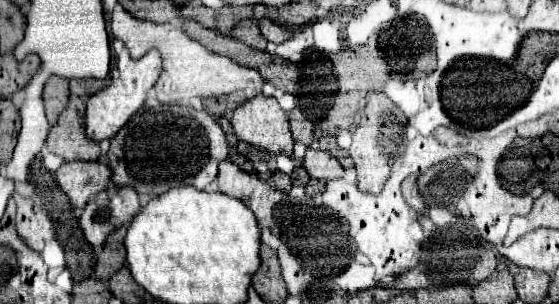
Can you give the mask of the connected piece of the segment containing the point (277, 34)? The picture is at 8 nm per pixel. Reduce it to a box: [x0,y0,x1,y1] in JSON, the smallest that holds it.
[260,18,288,44]

